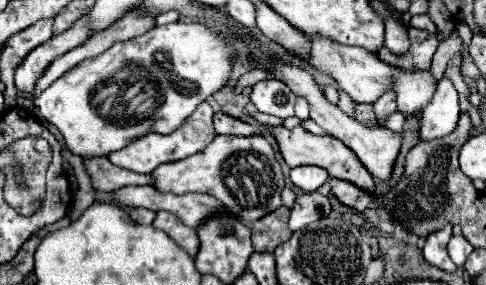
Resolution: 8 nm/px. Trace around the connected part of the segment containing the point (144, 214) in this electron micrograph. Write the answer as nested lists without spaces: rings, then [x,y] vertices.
[[[138,207],[138,209],[130,209],[130,217],[132,217],[132,221],[136,221],[136,223],[140,223],[140,225],[150,225],[150,223],[154,221],[156,213],[150,211],[150,209]]]

